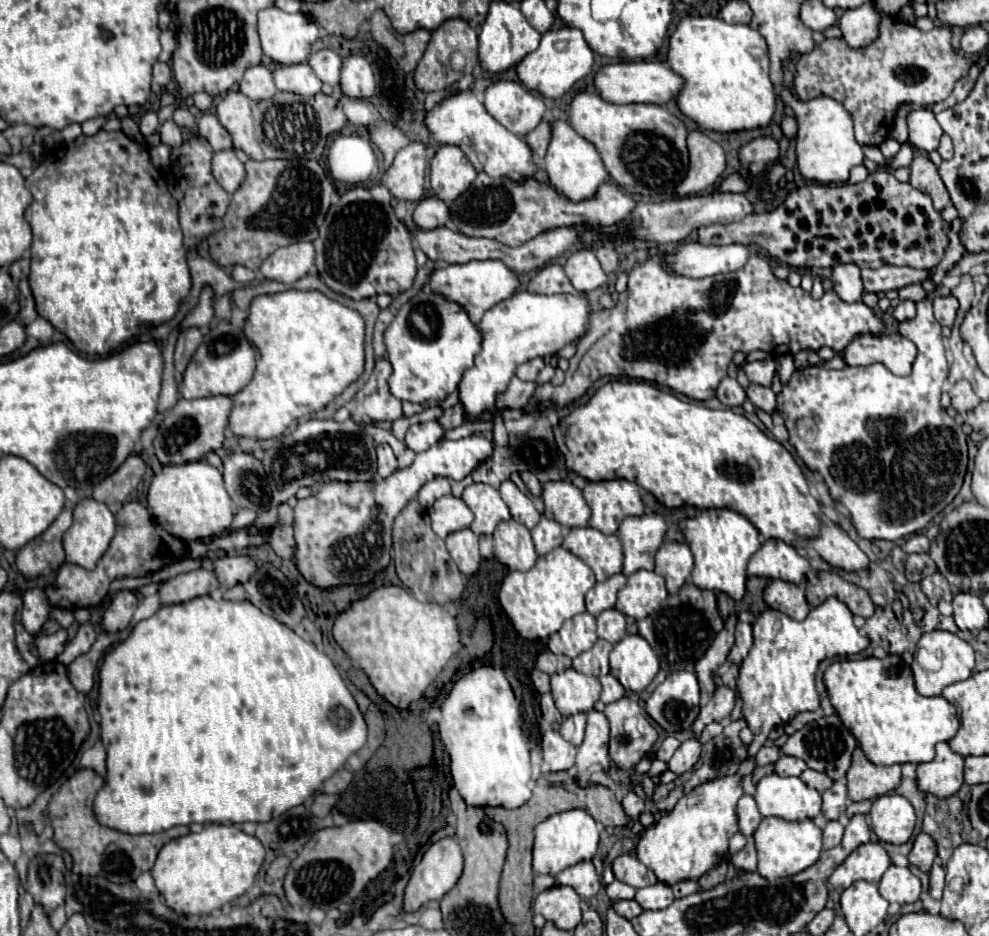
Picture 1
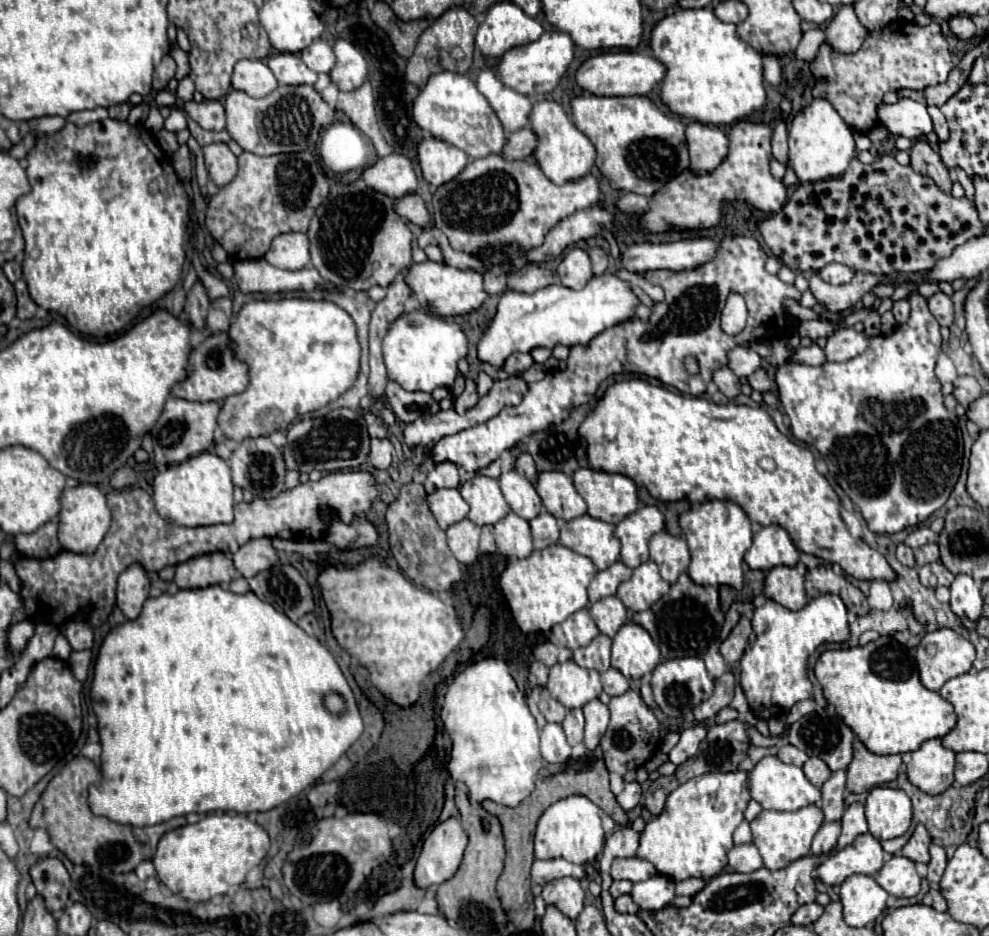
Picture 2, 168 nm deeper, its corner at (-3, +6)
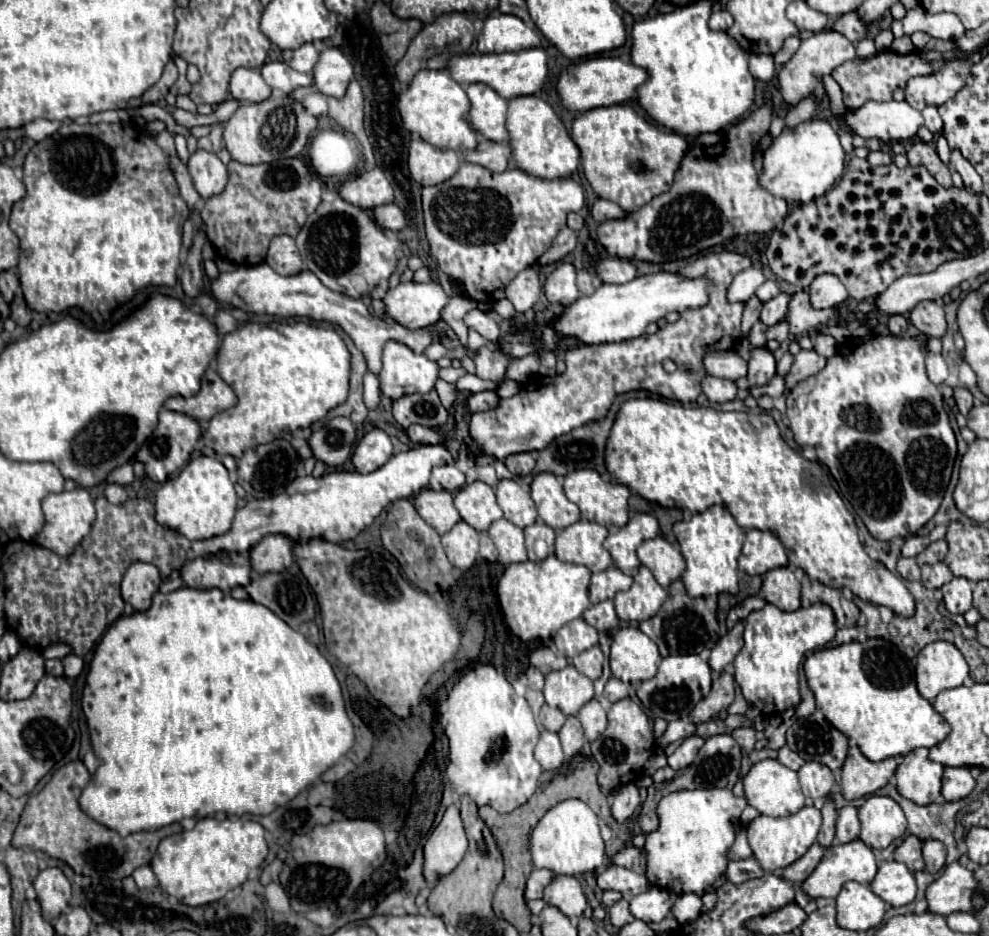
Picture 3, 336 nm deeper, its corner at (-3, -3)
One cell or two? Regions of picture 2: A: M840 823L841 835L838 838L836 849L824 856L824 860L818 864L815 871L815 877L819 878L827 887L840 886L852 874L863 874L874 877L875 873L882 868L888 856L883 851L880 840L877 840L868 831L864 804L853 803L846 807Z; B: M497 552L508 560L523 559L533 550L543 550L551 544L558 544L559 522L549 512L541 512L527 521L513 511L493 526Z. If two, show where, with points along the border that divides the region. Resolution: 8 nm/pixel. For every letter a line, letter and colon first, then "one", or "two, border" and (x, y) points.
A: two, border (868, 831), (861, 833), (850, 843), (835, 849)
B: two, border (529, 521), (528, 525), (533, 549)

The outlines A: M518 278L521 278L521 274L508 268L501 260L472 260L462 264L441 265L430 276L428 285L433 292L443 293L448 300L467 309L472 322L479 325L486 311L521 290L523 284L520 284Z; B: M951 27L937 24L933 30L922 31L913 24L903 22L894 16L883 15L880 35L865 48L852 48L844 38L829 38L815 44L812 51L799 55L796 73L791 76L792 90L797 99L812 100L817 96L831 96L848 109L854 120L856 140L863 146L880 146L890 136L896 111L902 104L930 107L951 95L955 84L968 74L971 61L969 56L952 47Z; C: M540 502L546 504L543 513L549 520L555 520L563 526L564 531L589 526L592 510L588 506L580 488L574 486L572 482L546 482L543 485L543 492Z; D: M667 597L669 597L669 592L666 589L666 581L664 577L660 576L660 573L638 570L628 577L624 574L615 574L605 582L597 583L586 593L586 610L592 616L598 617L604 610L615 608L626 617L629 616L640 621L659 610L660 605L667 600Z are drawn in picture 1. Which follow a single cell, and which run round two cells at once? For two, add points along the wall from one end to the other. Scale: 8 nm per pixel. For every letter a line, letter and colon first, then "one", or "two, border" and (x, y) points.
A: one
B: one
C: one
D: two, border (627, 577), (625, 584), (616, 594), (615, 607)

